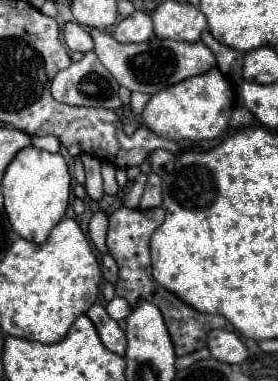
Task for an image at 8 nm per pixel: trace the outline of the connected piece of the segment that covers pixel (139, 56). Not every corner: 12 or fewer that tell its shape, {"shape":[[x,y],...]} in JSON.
{"shape":[[90,28],[120,86],[156,94],[216,66],[202,42],[122,44]]}

